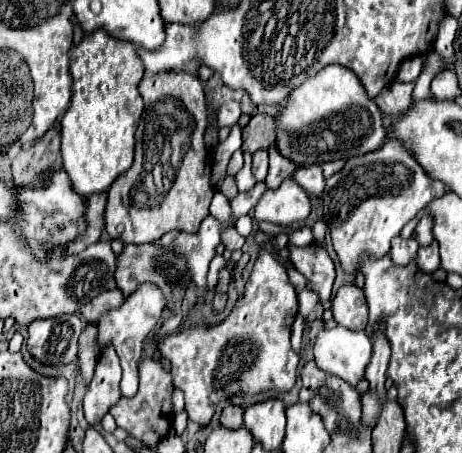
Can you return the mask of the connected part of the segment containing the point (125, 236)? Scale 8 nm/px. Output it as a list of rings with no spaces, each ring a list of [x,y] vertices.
[[[163,71],[153,77],[143,77],[143,81],[139,83],[139,93],[145,99],[145,111],[135,133],[135,161],[131,169],[117,177],[107,191],[109,201],[105,209],[105,231],[111,239],[121,239],[125,245],[155,243],[169,231],[195,233],[201,221],[209,215],[209,203],[215,193],[211,185],[211,151],[205,147],[203,141],[207,125],[207,101],[199,77],[183,71]]]

